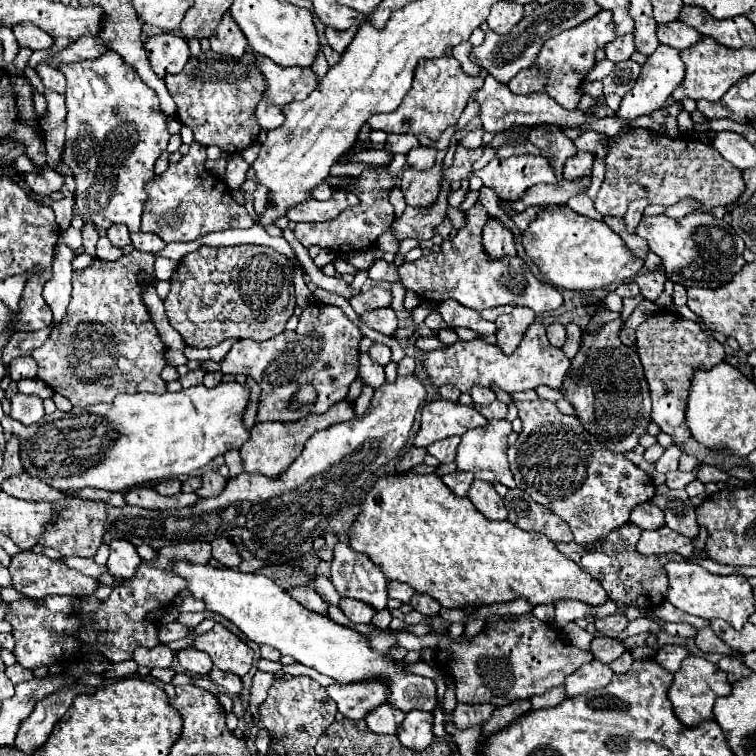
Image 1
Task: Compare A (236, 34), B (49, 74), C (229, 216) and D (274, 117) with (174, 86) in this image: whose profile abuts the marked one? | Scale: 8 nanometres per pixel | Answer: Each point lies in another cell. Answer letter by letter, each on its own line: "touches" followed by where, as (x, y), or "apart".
A: touches (229, 54)
B: apart
C: touches (200, 143)
D: touches (262, 93)

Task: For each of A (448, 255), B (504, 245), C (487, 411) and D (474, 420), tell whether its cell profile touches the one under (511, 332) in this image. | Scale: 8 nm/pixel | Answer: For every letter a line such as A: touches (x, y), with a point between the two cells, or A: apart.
A: touches (528, 308)
B: apart
C: apart
D: apart

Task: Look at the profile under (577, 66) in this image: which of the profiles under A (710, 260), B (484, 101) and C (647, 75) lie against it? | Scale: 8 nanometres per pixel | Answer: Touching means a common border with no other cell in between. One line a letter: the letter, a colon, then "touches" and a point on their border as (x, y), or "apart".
A: apart
B: touches (542, 92)
C: apart

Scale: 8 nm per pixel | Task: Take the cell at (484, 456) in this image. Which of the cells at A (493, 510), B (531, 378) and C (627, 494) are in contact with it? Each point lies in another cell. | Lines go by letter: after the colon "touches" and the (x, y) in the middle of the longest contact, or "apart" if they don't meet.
A: touches (484, 480)
B: apart
C: touches (509, 467)

